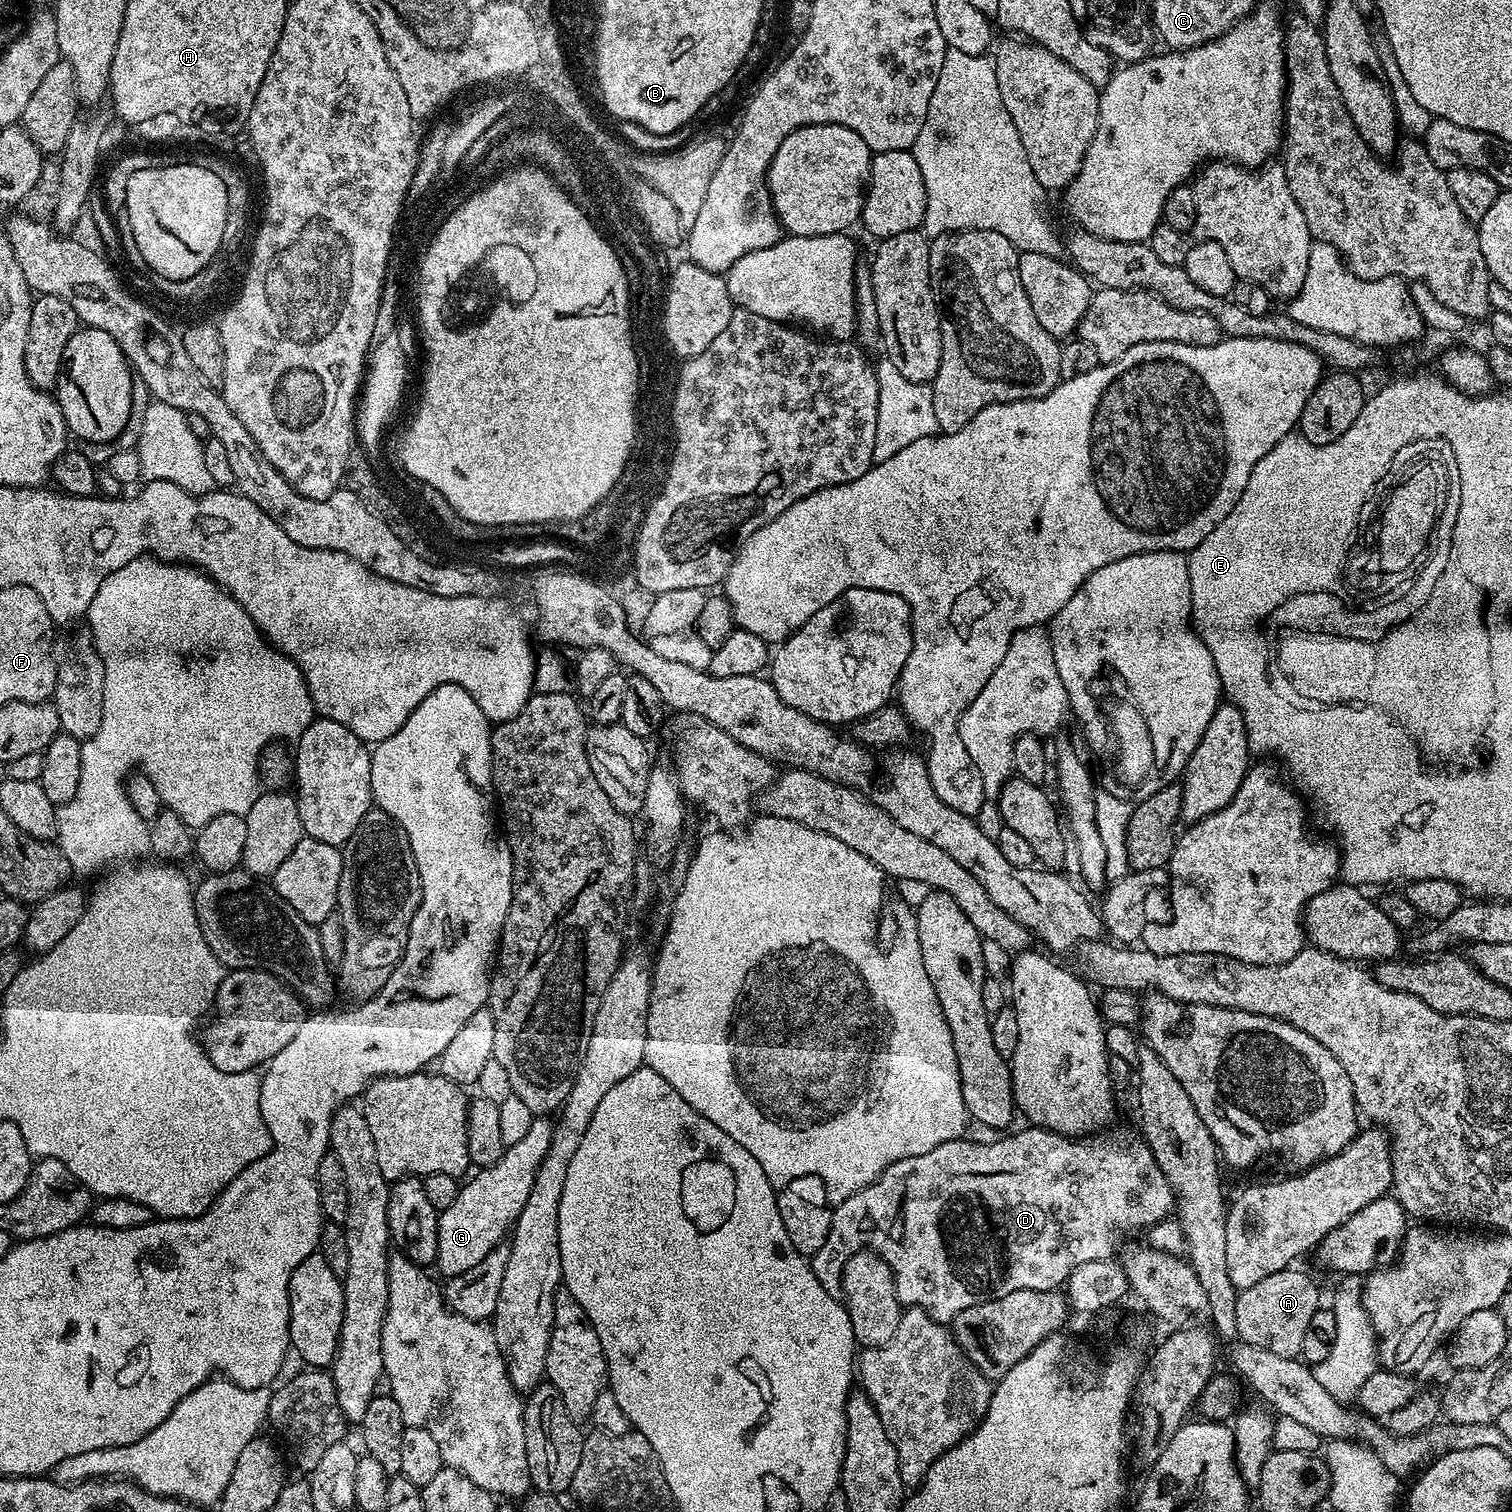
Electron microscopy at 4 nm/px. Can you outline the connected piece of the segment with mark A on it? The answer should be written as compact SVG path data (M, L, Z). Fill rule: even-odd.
M1289 1266L1281 1272L1270 1274L1270 1278L1262 1278L1249 1288L1239 1289L1236 1298L1236 1316L1234 1329L1243 1343L1258 1346L1262 1350L1270 1350L1270 1354L1278 1354L1282 1358L1296 1358L1304 1351L1304 1339L1308 1336L1308 1327L1314 1314L1321 1311L1320 1292L1316 1284L1304 1272L1299 1272L1299 1267Z

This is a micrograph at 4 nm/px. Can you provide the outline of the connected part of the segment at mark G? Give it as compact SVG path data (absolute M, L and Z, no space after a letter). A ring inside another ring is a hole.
M533 1119L530 1130L526 1130L518 1142L507 1145L494 1166L479 1169L473 1180L465 1179L454 1206L439 1213L435 1267L440 1268L444 1278L466 1274L466 1270L478 1266L490 1250L501 1247L503 1240L500 1239L511 1233L518 1214L522 1214L522 1206L526 1206L526 1198L530 1198L534 1178L538 1178L546 1150L550 1150L553 1127L551 1119Z

